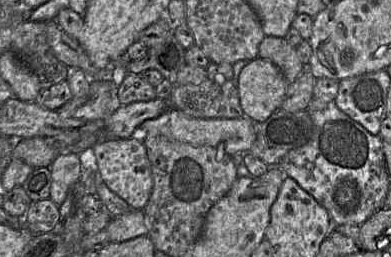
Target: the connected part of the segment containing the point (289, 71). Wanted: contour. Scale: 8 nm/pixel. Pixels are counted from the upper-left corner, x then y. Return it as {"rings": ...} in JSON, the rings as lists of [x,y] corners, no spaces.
{"rings":[[[265,36],[259,45],[258,57],[275,64],[289,84],[293,83],[305,69],[296,47],[284,37]]]}

